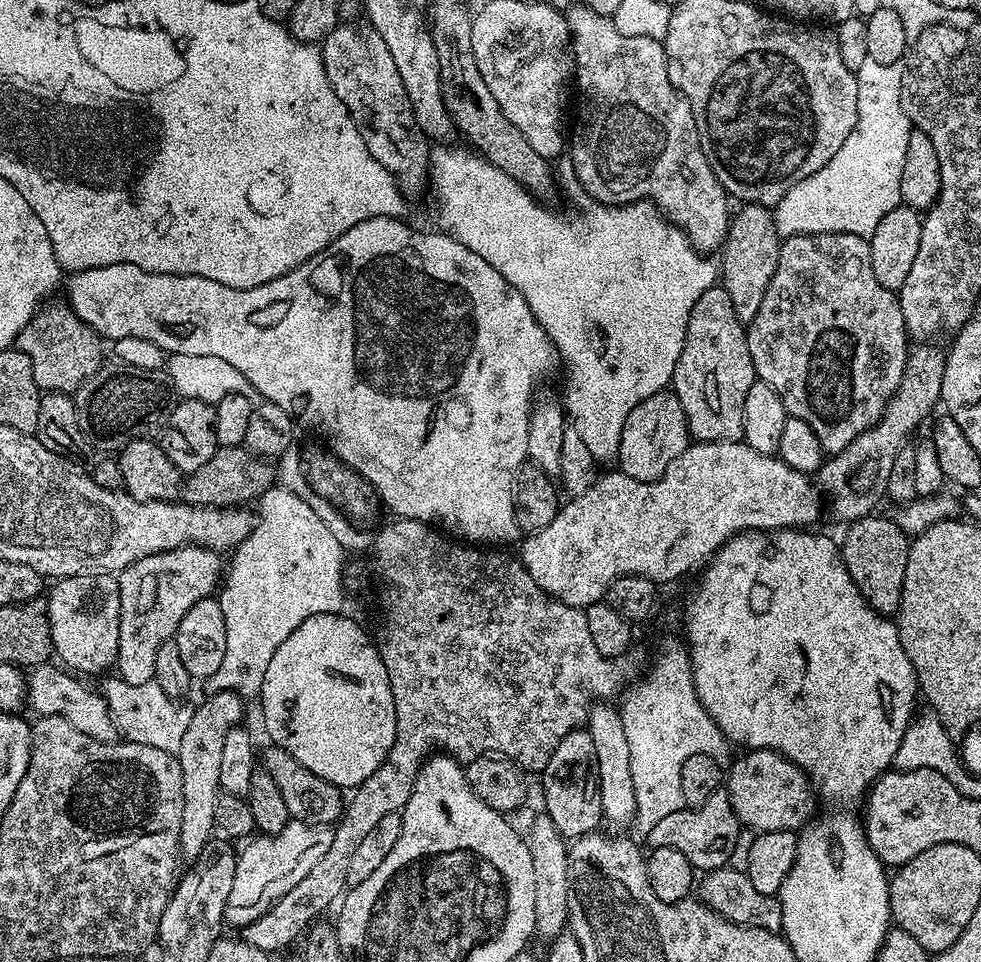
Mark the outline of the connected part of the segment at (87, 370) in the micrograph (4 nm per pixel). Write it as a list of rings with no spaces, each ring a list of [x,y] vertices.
[[[45,303],[39,312],[32,315],[28,325],[18,334],[15,347],[20,348],[26,358],[30,358],[30,366],[34,366],[34,382],[41,393],[72,394],[105,363],[106,344],[92,327],[78,318],[78,314],[67,303],[52,303]]]

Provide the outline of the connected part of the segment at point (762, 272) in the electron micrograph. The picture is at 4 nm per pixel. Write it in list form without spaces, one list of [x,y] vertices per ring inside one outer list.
[[[744,204],[737,207],[728,226],[728,236],[724,240],[722,257],[722,287],[734,306],[734,314],[745,326],[752,323],[754,314],[758,314],[758,306],[762,306],[762,298],[766,298],[766,286],[770,286],[770,278],[774,278],[774,270],[778,270],[778,254],[782,237],[776,231],[775,215],[763,204]]]

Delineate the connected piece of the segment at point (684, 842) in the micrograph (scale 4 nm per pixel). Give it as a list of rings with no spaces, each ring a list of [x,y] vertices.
[[[727,791],[710,794],[710,802],[704,808],[679,808],[674,814],[662,818],[654,825],[654,830],[646,833],[649,849],[670,846],[670,850],[679,850],[691,862],[693,869],[701,873],[712,872],[729,863],[742,825],[730,806]]]

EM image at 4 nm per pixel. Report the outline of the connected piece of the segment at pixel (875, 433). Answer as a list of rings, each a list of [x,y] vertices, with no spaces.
[[[920,342],[909,351],[908,361],[902,374],[902,382],[898,382],[898,390],[890,398],[886,410],[880,416],[874,427],[868,428],[846,450],[835,453],[831,458],[825,459],[819,472],[815,473],[814,480],[822,489],[823,495],[832,503],[832,512],[841,520],[844,526],[852,523],[854,520],[861,520],[864,516],[873,515],[876,503],[885,499],[888,483],[890,482],[890,470],[894,467],[894,458],[898,458],[898,450],[902,450],[913,439],[912,431],[931,414],[941,403],[942,394],[942,374],[944,373],[943,351],[939,352],[934,345],[929,342]]]

